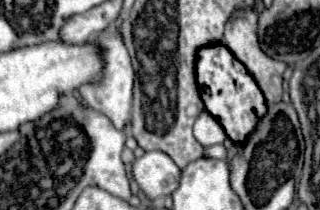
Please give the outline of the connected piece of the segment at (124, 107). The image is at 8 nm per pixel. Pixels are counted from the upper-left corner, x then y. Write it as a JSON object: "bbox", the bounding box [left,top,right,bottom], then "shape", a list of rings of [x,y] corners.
{"bbox":[78,30,134,130],"shape":[[[110,30],[98,34],[96,40],[102,44],[102,48],[106,52],[104,54],[104,58],[106,58],[104,78],[98,84],[82,86],[78,92],[82,94],[84,102],[92,110],[102,112],[104,116],[108,116],[118,130],[126,130],[130,126],[130,100],[132,100],[132,84],[134,84],[134,70],[132,70],[132,64],[130,64],[130,56],[126,52],[126,46],[124,46],[122,38],[118,34],[112,34]]]}

